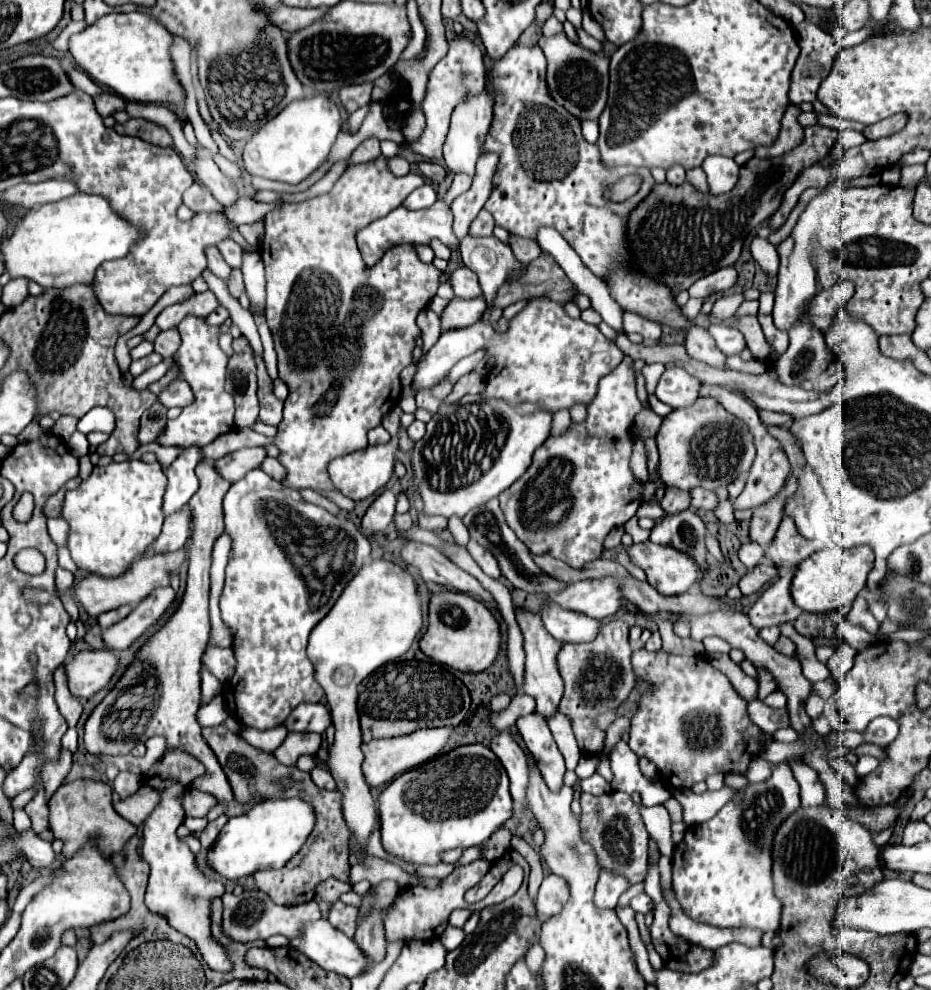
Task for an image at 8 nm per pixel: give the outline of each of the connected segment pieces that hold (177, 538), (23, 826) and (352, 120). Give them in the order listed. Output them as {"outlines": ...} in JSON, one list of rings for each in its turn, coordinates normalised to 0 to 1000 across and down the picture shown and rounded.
{"outlines":[[[[192,515],[177,523],[173,539],[169,545],[156,556],[156,560],[175,560],[175,558],[188,558],[199,552],[205,539],[205,519],[201,515]]],[[[17,817],[14,819],[14,830],[17,833],[18,840],[33,836],[33,829],[26,817]]],[[[390,107],[390,109],[386,109],[381,115],[375,117],[375,121],[373,121],[373,125],[375,125],[375,135],[381,135],[381,133],[386,131],[386,127],[388,127],[394,111],[396,111],[396,107]]]]}

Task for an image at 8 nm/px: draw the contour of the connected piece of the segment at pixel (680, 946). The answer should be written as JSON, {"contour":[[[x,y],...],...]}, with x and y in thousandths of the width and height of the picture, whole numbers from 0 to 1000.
{"contour":[[[714,911],[706,913],[706,925],[699,935],[701,956],[712,968],[712,976],[729,982],[753,982],[766,976],[766,960],[755,958],[751,954],[740,954],[731,945],[725,945],[719,935],[719,917]]]}

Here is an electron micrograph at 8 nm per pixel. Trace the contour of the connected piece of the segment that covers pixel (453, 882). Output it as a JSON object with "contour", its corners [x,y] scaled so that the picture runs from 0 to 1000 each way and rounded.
{"contour":[[[510,869],[504,875],[493,875],[489,877],[478,889],[474,889],[467,897],[456,897],[456,895],[439,895],[435,897],[424,911],[416,917],[416,925],[414,925],[414,941],[416,941],[416,949],[459,949],[459,947],[467,947],[467,939],[474,937],[476,933],[480,935],[480,927],[489,917],[506,917],[512,919],[515,915],[504,915],[497,909],[497,903],[508,897],[527,877],[527,871],[523,869]]]}

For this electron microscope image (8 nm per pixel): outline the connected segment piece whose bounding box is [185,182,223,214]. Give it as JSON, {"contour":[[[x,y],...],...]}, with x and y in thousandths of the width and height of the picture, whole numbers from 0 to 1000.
{"contour":[[[209,184],[201,196],[199,196],[199,206],[209,212],[209,214],[237,214],[240,216],[240,208],[214,186]]]}

